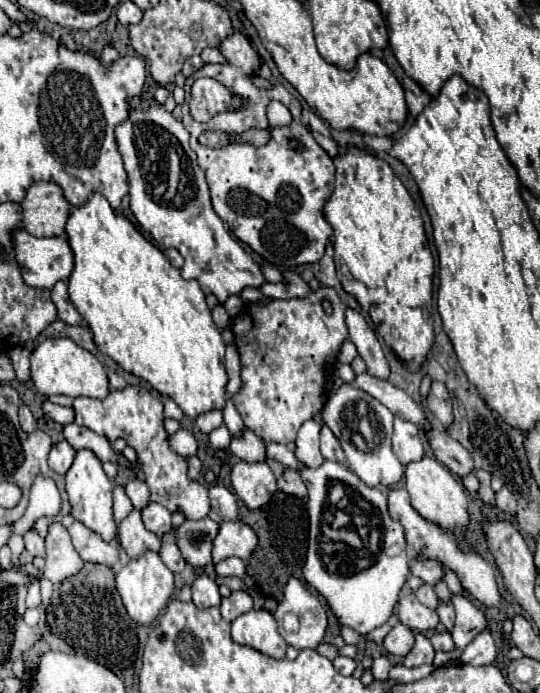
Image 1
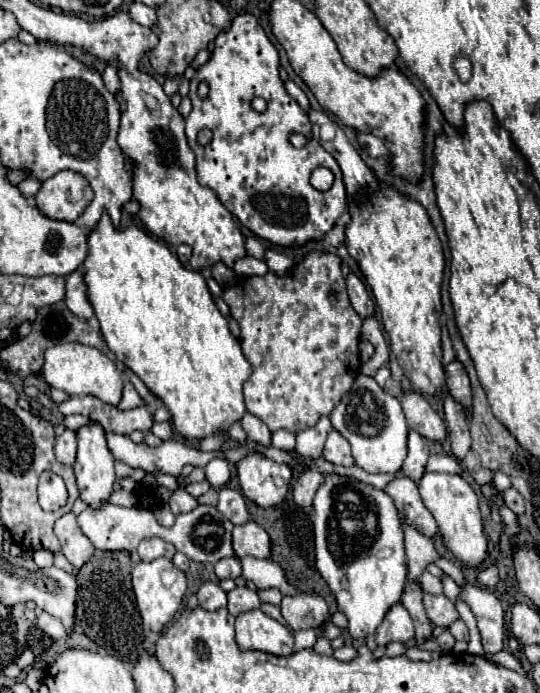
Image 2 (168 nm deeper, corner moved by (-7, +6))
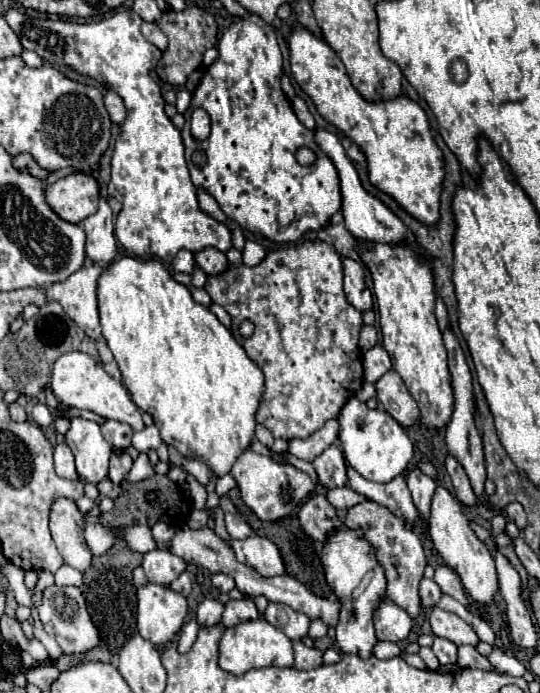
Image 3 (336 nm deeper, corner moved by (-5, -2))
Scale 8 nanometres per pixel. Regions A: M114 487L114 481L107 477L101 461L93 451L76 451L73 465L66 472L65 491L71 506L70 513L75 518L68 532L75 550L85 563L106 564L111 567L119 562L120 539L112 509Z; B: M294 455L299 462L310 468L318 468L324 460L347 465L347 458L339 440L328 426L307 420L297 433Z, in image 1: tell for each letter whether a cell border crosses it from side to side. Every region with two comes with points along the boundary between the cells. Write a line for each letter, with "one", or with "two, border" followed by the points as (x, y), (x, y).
A: two, border (75, 520), (81, 521), (106, 540), (116, 536)
B: two, border (322, 425), (319, 431), (319, 451), (324, 459)

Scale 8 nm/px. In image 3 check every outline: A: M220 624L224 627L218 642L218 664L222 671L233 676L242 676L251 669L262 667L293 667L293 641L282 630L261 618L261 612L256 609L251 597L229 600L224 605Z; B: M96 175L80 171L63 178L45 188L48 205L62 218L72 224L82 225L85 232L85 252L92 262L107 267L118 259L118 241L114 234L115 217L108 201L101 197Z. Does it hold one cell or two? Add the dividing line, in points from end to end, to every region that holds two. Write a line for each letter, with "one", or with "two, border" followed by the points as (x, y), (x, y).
A: two, border (260, 618), (246, 620), (235, 626), (224, 628)
B: two, border (102, 198), (98, 202), (97, 210), (88, 215), (81, 224)

